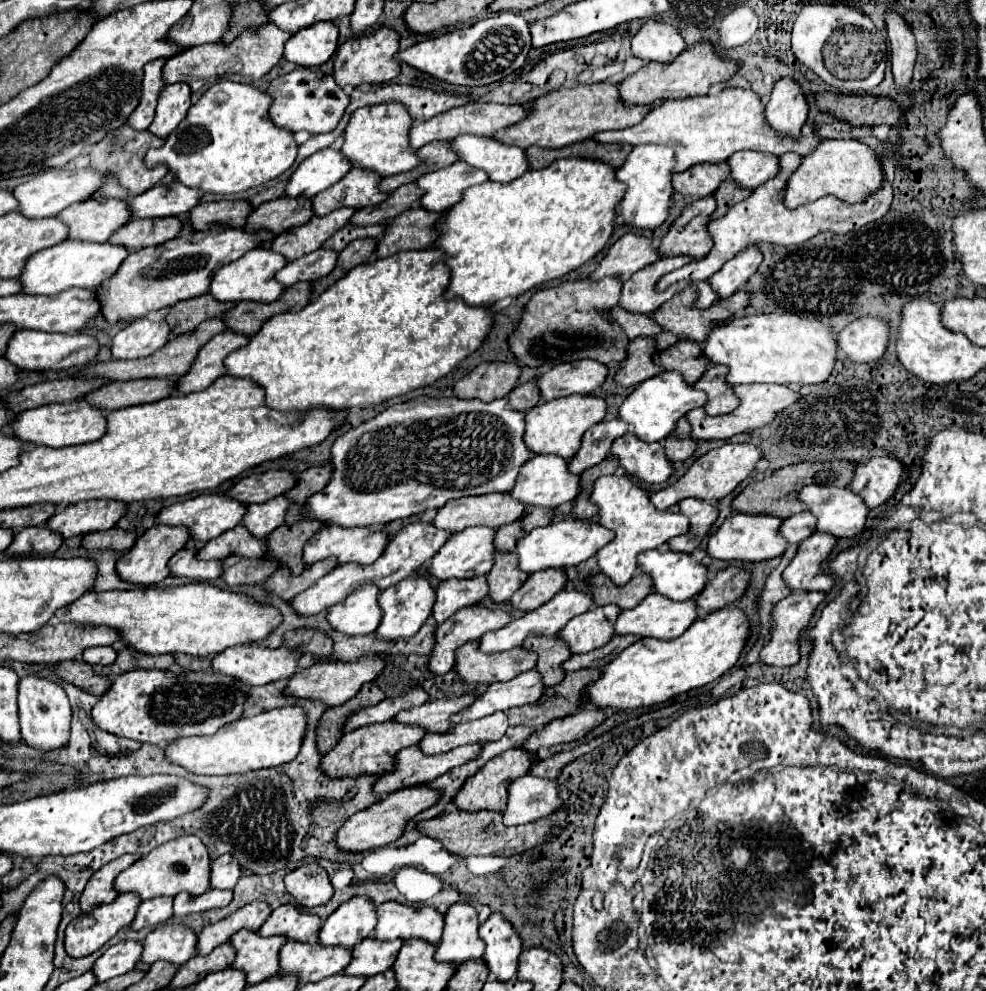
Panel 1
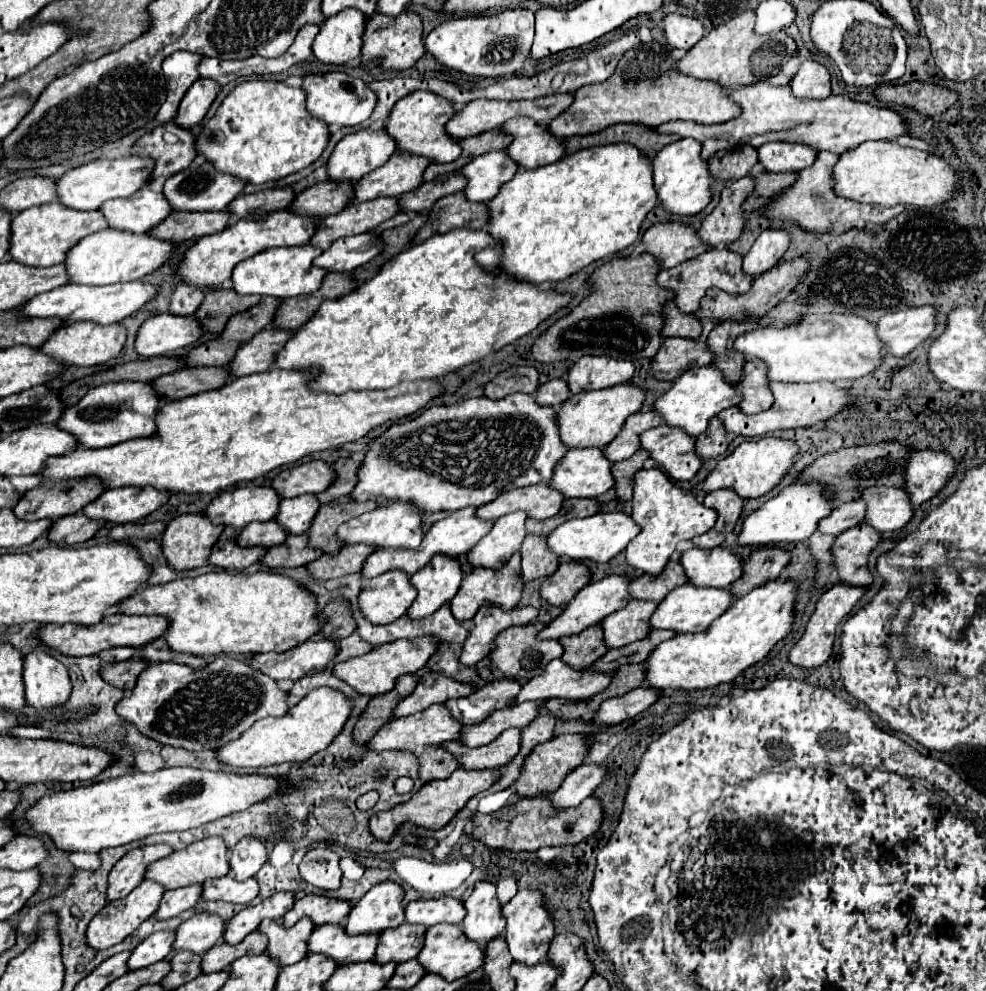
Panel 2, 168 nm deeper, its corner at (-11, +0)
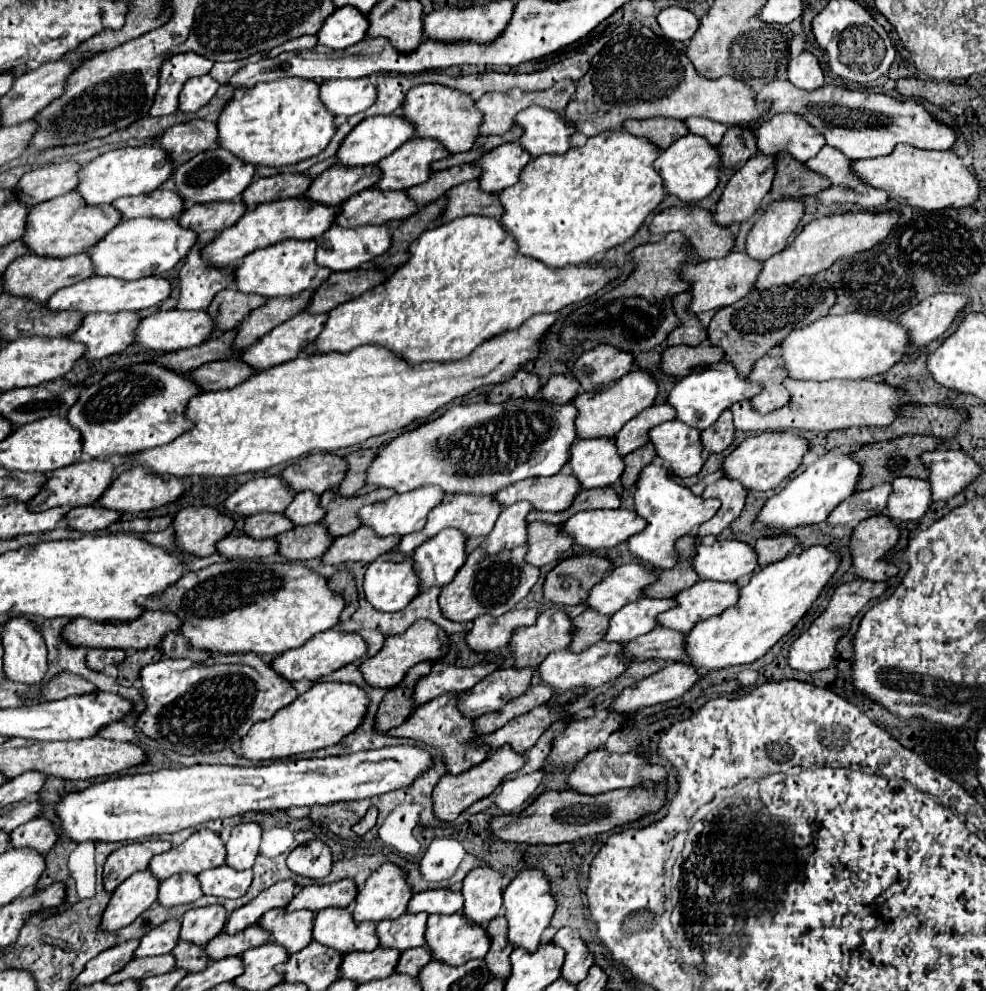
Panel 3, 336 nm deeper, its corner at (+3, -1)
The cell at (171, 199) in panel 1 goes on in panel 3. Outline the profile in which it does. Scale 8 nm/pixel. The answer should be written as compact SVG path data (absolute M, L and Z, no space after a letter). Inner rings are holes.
M216 145L214 149L198 153L190 161L178 165L172 179L176 183L176 191L186 199L186 205L212 203L212 201L238 201L244 189L250 185L254 171L256 171L256 165L244 163L228 149L222 149L220 145Z

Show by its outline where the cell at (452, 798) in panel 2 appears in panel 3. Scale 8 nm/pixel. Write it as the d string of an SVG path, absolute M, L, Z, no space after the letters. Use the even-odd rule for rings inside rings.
M504 745L504 747L496 749L496 753L492 751L492 757L488 757L488 761L484 761L484 765L478 765L476 769L468 769L468 773L446 775L440 781L440 785L436 785L436 793L432 797L434 799L434 813L444 821L454 821L472 803L476 803L478 799L488 797L502 783L502 779L506 775L520 771L524 767L524 763L526 763L526 755L524 753L516 753L516 751L512 751L510 745Z

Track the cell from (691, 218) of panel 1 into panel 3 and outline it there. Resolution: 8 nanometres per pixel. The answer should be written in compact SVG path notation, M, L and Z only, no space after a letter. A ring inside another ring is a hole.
M756 153L752 159L746 161L746 165L742 165L728 181L718 205L716 205L716 213L714 219L718 225L728 225L734 227L736 223L742 223L746 219L750 219L756 209L760 207L760 203L766 199L772 181L774 181L774 173L776 173L776 155L764 155L764 153Z

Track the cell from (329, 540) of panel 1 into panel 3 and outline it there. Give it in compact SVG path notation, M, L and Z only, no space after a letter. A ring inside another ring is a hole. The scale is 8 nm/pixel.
M424 485L416 491L408 491L402 495L394 495L388 501L380 501L380 503L372 503L360 509L360 519L366 527L372 527L378 535L408 535L414 531L420 531L426 525L426 517L428 513L442 503L444 499L444 491L438 485Z

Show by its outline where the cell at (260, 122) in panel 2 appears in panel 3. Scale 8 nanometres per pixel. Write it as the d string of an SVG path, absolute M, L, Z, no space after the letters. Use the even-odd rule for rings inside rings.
M286 77L260 83L240 99L224 107L218 121L220 145L230 149L242 161L254 165L290 165L310 159L326 149L336 133L334 115L320 99L320 83L302 77Z

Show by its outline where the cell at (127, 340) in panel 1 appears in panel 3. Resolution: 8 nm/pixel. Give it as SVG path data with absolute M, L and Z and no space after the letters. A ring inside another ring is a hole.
M174 309L174 311L160 311L142 319L136 329L136 341L146 349L154 349L154 351L178 351L204 343L212 331L214 331L214 319L206 311Z

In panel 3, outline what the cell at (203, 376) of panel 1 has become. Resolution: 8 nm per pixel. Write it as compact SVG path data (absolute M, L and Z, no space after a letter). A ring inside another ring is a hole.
M308 311L296 315L294 319L272 329L272 333L264 335L260 341L248 347L242 355L242 361L258 371L264 371L296 359L322 333L326 317L326 313L312 315Z

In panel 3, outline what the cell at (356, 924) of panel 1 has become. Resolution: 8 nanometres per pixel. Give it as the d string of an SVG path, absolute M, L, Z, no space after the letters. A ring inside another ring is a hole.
M384 863L360 887L356 907L352 911L356 921L396 919L406 911L412 899L412 885L406 881L406 871L396 863Z

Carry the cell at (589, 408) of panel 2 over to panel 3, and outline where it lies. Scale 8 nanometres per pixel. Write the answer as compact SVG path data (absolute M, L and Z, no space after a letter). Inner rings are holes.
M636 369L624 375L620 381L614 381L606 389L600 391L584 391L580 393L572 403L578 409L576 417L576 431L580 439L588 437L614 437L622 425L626 425L632 417L636 417L640 411L654 405L654 399L658 395L658 385L650 371Z

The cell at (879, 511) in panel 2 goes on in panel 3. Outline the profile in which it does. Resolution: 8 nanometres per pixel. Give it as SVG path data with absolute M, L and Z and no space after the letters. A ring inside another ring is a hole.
M898 477L892 483L894 491L888 499L888 517L894 521L920 519L932 505L932 489L928 481L918 477Z

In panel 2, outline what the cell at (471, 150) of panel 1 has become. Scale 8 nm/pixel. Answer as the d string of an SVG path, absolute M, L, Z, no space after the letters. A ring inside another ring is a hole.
M530 118L508 120L500 130L512 136L504 152L524 170L536 170L564 156L562 140L554 138L544 126L534 124Z

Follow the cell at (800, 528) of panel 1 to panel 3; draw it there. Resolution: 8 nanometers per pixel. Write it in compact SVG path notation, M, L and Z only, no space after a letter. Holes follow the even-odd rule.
M890 483L878 485L878 487L868 489L868 491L858 491L852 497L844 499L844 503L840 503L828 515L828 521L838 523L838 525L850 525L852 523L856 527L860 521L864 521L864 519L868 519L872 515L884 513L890 493L892 493Z

